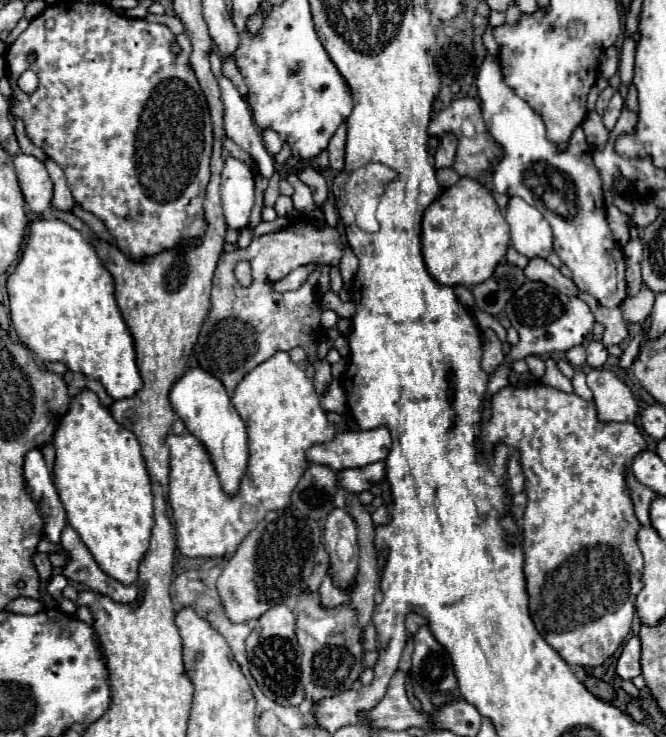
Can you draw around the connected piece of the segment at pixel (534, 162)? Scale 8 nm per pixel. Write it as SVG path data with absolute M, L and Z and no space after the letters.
M494 54L482 58L476 88L486 128L504 148L504 160L486 174L490 188L504 192L506 196L520 196L540 210L552 226L554 252L560 256L562 264L572 270L572 280L580 290L592 294L606 308L624 302L626 260L608 228L602 178L592 162L592 148L586 142L582 128L578 126L572 132L566 150L560 150L550 142L542 116L504 82Z

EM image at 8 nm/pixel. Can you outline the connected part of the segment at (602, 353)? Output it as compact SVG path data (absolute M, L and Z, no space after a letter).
M598 340L588 342L588 346L586 346L586 362L588 362L588 366L602 368L606 358L608 358L608 352L606 352L602 342L598 342Z

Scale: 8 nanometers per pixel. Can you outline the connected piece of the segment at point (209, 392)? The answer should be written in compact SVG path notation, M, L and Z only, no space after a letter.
M192 368L178 382L174 382L170 390L170 402L174 412L182 418L186 430L192 436L196 436L210 454L222 490L234 496L240 488L240 480L248 466L248 436L246 436L246 424L232 406L230 396L222 386L222 382L200 368Z

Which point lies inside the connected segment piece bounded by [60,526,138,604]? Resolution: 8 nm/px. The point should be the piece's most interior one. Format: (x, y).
(81, 568)

